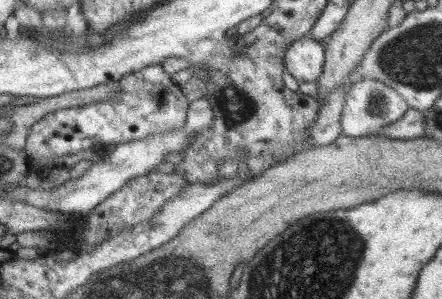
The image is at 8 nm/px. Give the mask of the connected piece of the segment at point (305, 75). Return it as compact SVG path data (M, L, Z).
M310 36L294 40L285 51L284 69L297 83L311 82L322 71L324 45Z

